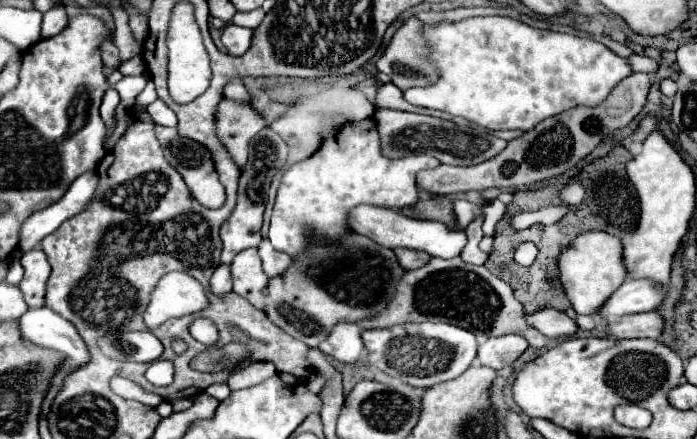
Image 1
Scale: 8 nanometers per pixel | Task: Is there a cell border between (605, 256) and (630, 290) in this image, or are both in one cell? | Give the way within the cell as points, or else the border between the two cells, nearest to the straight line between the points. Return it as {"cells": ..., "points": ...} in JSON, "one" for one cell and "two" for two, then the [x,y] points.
{"cells":"two","points":[[595,315],[595,313],[598,311],[598,308],[601,308],[602,304],[606,302],[606,300],[608,300],[608,298],[627,279]]}

